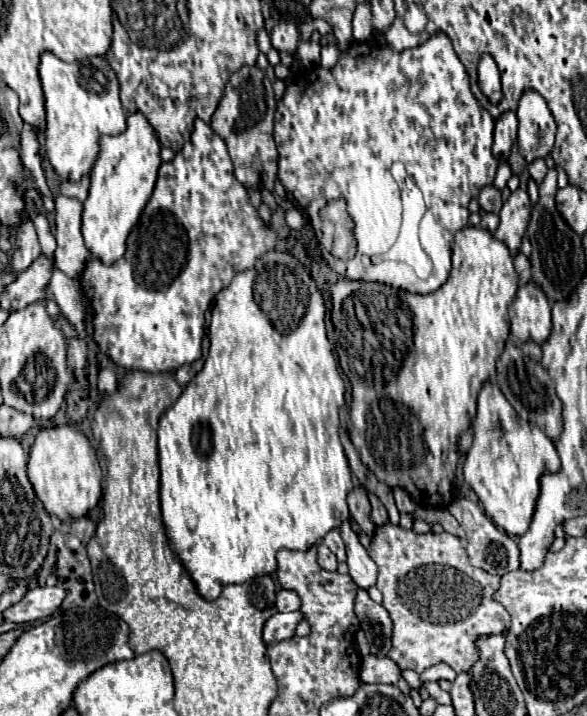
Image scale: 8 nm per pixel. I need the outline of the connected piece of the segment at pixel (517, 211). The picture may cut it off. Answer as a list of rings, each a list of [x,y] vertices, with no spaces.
[[[523,189],[513,191],[499,211],[499,227],[493,233],[493,237],[509,247],[511,257],[517,257],[517,253],[521,251],[521,241],[527,233],[529,215],[531,215],[531,203],[527,191]]]

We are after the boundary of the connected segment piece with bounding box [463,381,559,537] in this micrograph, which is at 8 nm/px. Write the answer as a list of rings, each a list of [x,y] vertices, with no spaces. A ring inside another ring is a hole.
[[[487,381],[479,393],[477,417],[473,421],[473,429],[475,429],[473,445],[467,451],[463,465],[465,481],[477,493],[479,501],[483,503],[487,515],[495,521],[495,525],[505,529],[509,535],[519,537],[527,531],[527,525],[531,523],[531,513],[535,511],[535,497],[539,495],[539,473],[543,473],[543,469],[559,469],[559,455],[555,453],[555,445],[543,431],[531,429],[529,421],[523,421],[511,407],[511,403],[503,397],[499,385],[491,381]]]

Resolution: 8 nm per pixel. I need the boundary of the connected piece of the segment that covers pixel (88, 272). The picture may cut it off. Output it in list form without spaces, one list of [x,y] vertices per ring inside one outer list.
[[[195,121],[191,141],[175,153],[173,161],[161,163],[157,183],[145,205],[137,227],[127,239],[123,259],[113,265],[87,261],[81,275],[81,287],[91,303],[93,339],[117,367],[127,371],[165,373],[201,357],[201,339],[205,311],[213,297],[225,289],[231,279],[255,267],[255,261],[275,249],[275,233],[263,225],[257,209],[251,205],[247,189],[233,175],[223,139],[203,121]]]

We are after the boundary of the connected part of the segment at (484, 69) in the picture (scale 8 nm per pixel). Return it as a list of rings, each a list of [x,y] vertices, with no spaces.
[[[489,55],[481,57],[481,61],[479,61],[479,87],[489,97],[491,103],[497,105],[501,101],[499,69],[497,69],[497,63],[493,61],[493,57],[489,57]]]

